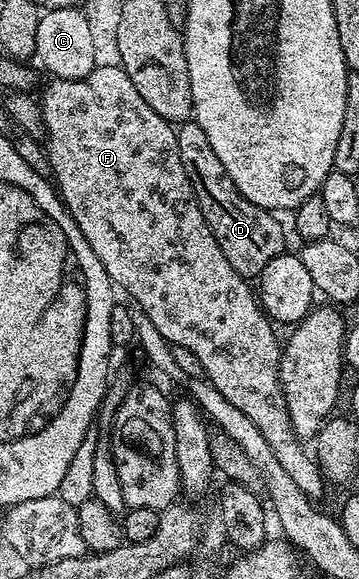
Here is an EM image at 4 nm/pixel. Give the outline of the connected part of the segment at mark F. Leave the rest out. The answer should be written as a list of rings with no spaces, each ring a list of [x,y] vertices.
[[[121,65],[116,66],[95,66],[90,74],[82,79],[62,79],[51,77],[50,83],[46,86],[46,91],[40,94],[40,105],[42,108],[42,130],[46,134],[46,154],[50,157],[50,170],[54,173],[52,177],[53,185],[56,187],[58,196],[66,206],[66,210],[72,216],[74,223],[80,228],[84,240],[96,252],[100,264],[104,264],[104,272],[108,272],[111,283],[119,291],[122,290],[133,299],[136,304],[140,304],[148,319],[156,326],[161,336],[166,338],[172,347],[183,346],[188,348],[188,352],[196,355],[196,360],[200,360],[202,365],[202,374],[219,390],[221,396],[224,396],[228,403],[234,404],[236,408],[244,412],[252,420],[253,424],[263,433],[265,440],[271,445],[272,451],[276,454],[280,466],[292,476],[292,481],[304,492],[304,496],[311,500],[322,500],[326,498],[326,489],[328,487],[327,479],[324,477],[324,470],[321,465],[311,455],[306,455],[303,439],[299,438],[294,432],[294,425],[288,412],[286,397],[282,391],[282,352],[280,338],[274,335],[275,327],[265,310],[262,309],[259,299],[250,291],[251,283],[228,264],[228,259],[224,257],[224,252],[220,252],[220,244],[216,244],[216,236],[208,228],[204,216],[200,212],[198,202],[192,196],[190,181],[186,178],[184,164],[180,164],[180,148],[178,147],[178,135],[175,127],[166,122],[148,104],[144,104],[144,99],[140,97],[140,92],[136,92],[132,80],[122,70]]]

